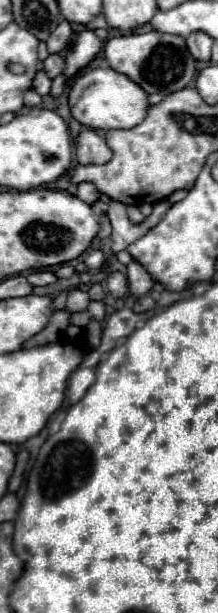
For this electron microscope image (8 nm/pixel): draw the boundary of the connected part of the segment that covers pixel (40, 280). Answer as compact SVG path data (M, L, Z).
M44 270L44 272L30 272L26 278L28 278L28 282L32 286L48 286L48 284L54 284L58 280L58 276L54 272L48 272L48 270Z

